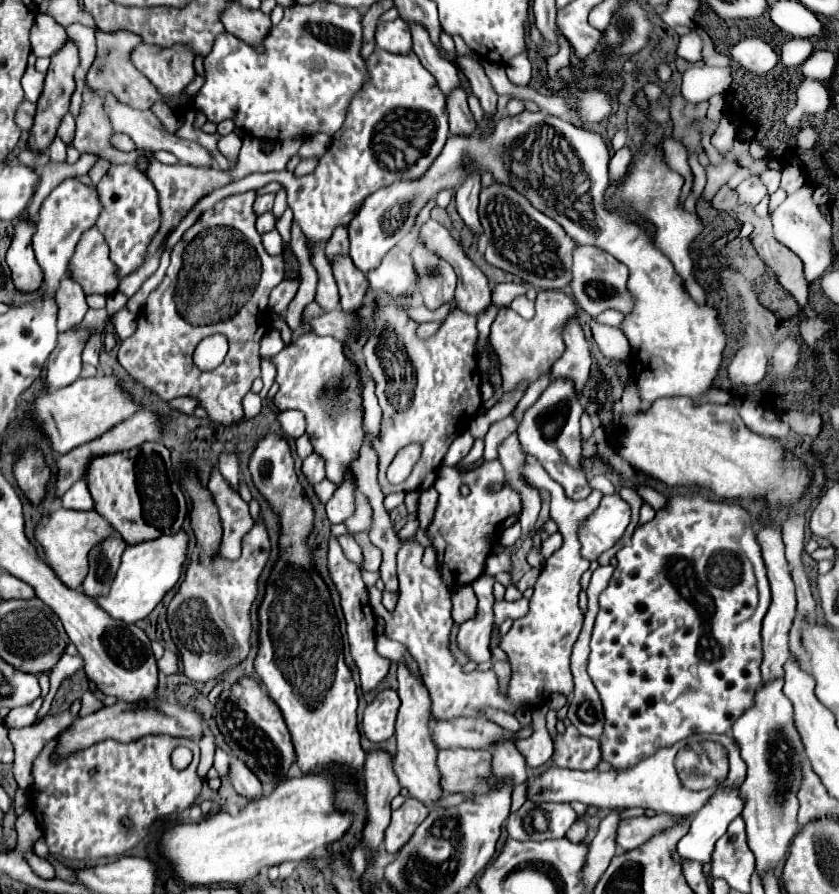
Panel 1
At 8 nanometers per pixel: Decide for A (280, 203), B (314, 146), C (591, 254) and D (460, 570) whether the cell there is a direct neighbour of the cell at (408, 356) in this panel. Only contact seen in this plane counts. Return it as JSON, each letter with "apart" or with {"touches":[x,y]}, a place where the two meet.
{"A":"apart","B":"apart","C":"apart","D":{"touches":[436,475]}}

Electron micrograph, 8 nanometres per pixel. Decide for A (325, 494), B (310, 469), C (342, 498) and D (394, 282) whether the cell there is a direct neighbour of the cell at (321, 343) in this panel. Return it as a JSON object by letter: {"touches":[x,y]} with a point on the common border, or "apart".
{"A":{"touches":[331,480]},"B":{"touches":[323,461]},"C":{"touches":[343,477]},"D":"apart"}

